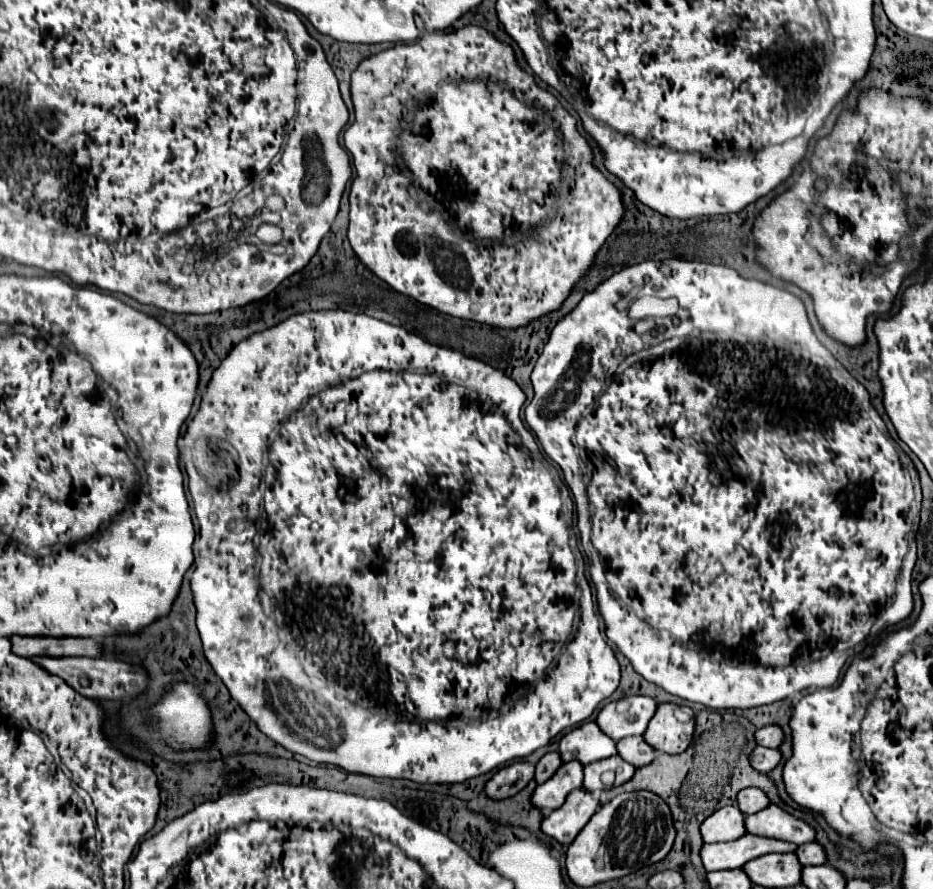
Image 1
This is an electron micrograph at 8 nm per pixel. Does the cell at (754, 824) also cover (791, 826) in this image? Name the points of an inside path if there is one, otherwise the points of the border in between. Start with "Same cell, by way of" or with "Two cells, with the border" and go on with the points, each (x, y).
Same cell, by way of (773, 819)

